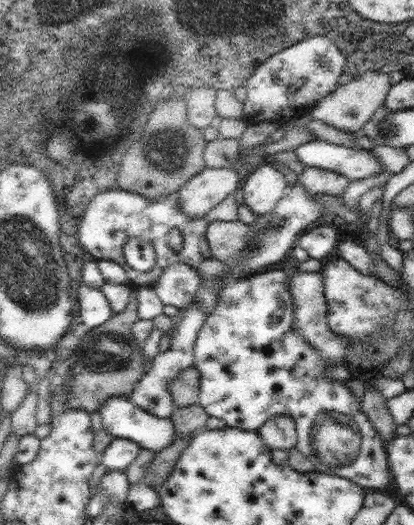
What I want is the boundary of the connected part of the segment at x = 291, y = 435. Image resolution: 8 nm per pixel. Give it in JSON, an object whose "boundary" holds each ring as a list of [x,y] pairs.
{"boundary":[[[278,414],[262,425],[258,432],[271,449],[290,450],[297,446],[297,430],[294,420],[287,414]]]}

